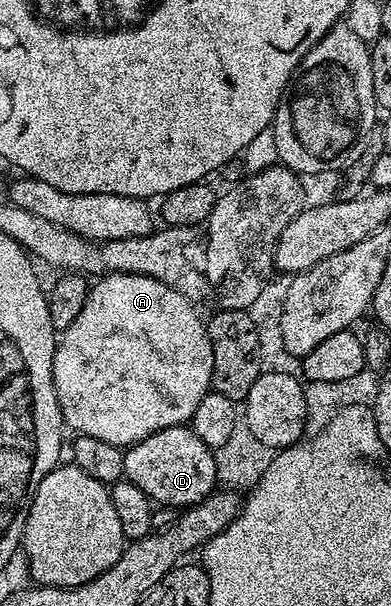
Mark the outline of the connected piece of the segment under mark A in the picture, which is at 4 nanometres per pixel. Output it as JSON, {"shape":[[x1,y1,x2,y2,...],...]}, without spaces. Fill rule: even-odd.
{"shape":[[105,274,97,277,91,283,86,304,82,304,82,312,78,312,74,324,70,324,70,328,66,328,59,335,54,352,54,368,52,369,54,392,58,396,65,427,69,431,76,430,72,432,77,435,94,436,98,440,106,440,106,444,127,448,162,428,191,423,194,408,198,408,202,396,206,396,212,390,212,369,214,368,214,352,210,344,208,328,205,319,203,317,200,319,200,314,195,309,199,310,184,295,174,292,158,280,141,274]]}

